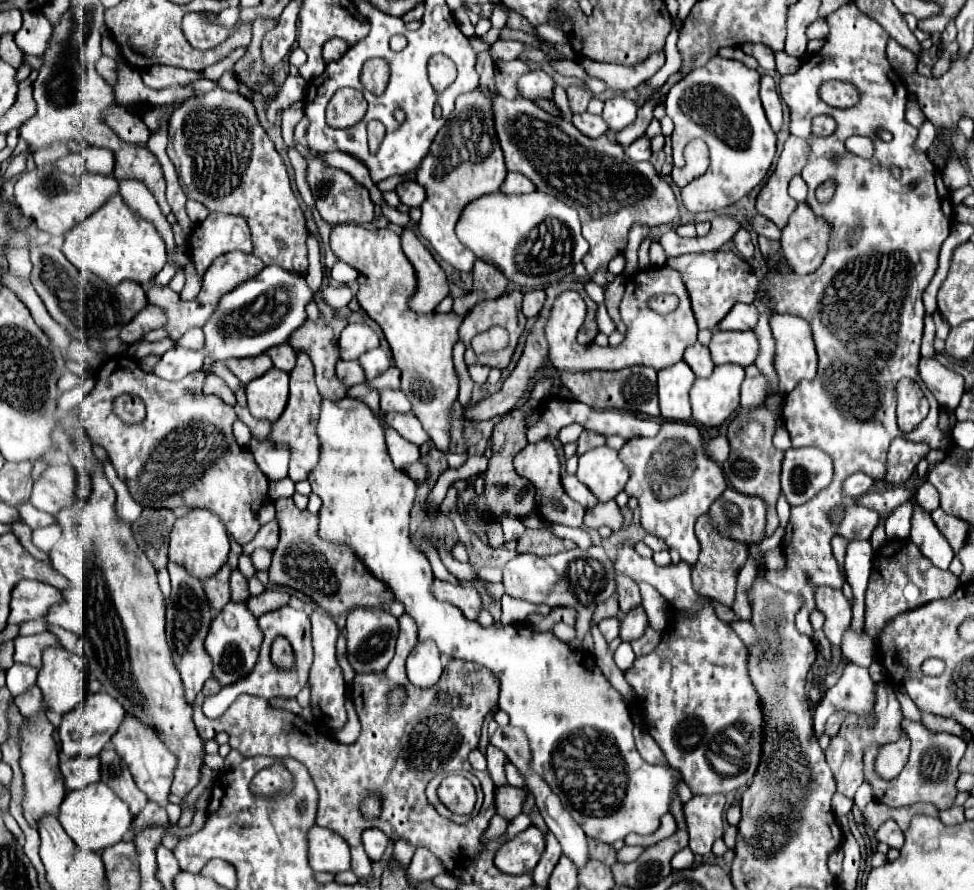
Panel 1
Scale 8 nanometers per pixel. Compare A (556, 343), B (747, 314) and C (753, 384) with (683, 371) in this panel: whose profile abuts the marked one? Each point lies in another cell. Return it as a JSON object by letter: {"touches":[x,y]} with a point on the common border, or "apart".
{"A":{"touches":[669,365]},"B":"apart","C":"apart"}

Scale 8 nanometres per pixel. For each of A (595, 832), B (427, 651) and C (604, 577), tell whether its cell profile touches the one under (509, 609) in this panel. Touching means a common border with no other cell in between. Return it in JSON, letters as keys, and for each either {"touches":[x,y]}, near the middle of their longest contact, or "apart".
{"A":{"touches":[512,623]},"B":"apart","C":{"touches":[527,601]}}

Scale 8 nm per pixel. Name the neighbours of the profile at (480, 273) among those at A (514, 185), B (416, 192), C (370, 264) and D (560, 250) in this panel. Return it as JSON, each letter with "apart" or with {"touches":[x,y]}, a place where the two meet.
{"A":"apart","B":"apart","C":{"touches":[459,312]},"D":{"touches":[496,267]}}

